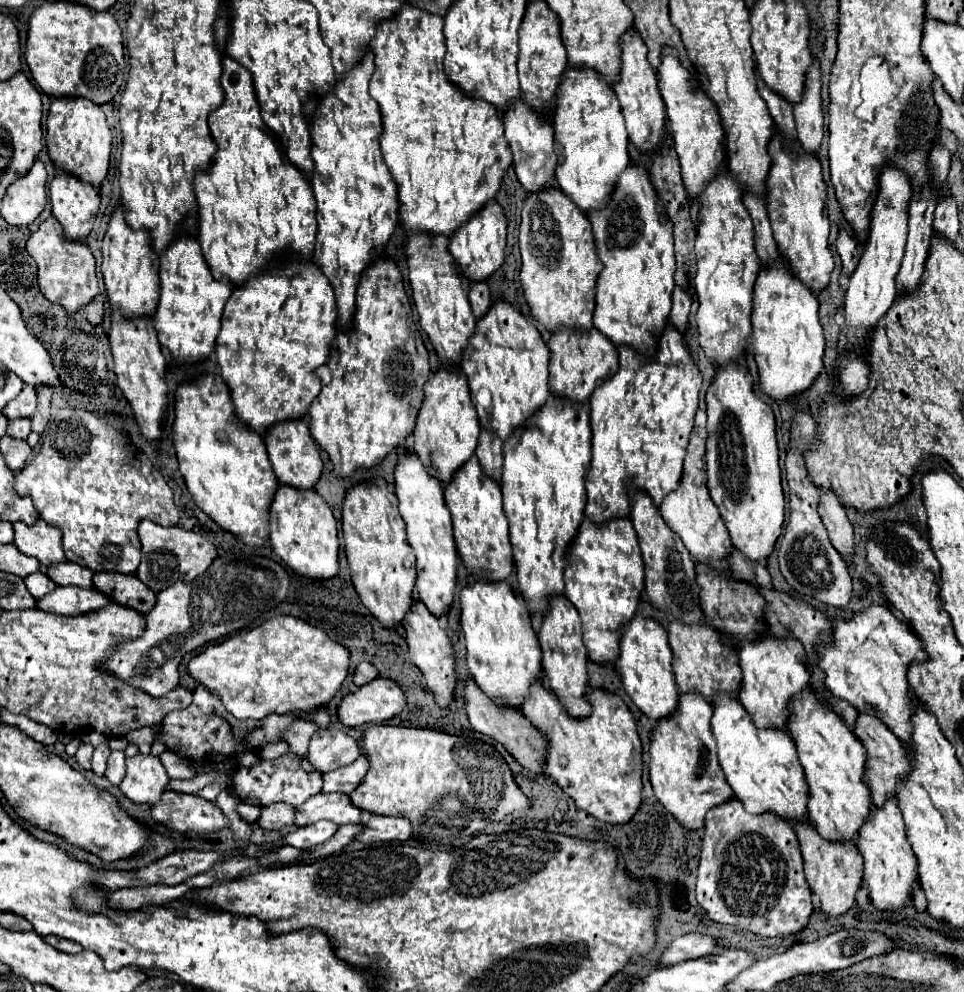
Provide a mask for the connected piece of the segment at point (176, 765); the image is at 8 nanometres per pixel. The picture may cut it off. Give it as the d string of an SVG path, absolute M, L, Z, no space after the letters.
M167 750L159 756L159 760L161 760L169 778L177 778L177 780L193 778L193 766L187 760L181 760L181 756L177 756L175 752Z

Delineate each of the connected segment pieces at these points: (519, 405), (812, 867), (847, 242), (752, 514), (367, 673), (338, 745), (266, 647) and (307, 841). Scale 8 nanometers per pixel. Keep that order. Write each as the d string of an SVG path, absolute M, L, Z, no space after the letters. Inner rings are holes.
M503 300L495 302L491 310L477 320L477 330L469 340L469 348L461 362L461 370L467 376L469 392L479 412L481 428L507 440L515 428L523 426L531 414L541 410L551 396L547 388L547 366L549 348L537 328L529 324L515 306Z
M797 824L795 832L801 842L807 882L809 882L811 890L819 896L819 902L821 902L819 910L829 918L837 918L837 916L845 914L849 908L855 906L857 890L863 886L863 858L861 858L857 846L853 842L831 844L831 842L823 840L815 832L815 828L811 828L809 824Z
M845 230L839 234L837 238L837 252L841 256L843 262L843 274L851 276L851 272L857 268L859 258L861 258L861 250L857 248L857 242L853 240L851 234L847 234Z
M725 364L719 366L719 372L713 384L707 390L707 488L709 496L721 512L721 518L729 530L731 544L753 562L763 562L775 548L775 540L783 528L785 516L785 498L781 488L781 470L779 470L779 452L775 440L775 418L771 408L757 398L753 392L753 378L745 366Z
M359 662L359 664L357 664L355 674L353 674L353 684L355 684L355 686L363 686L363 684L375 680L375 678L377 678L375 666L371 666L369 662Z
M319 728L309 740L307 760L321 774L343 768L355 762L359 756L359 744L341 730Z
M275 616L255 628L241 630L217 644L209 644L185 666L185 672L195 682L205 686L211 694L219 696L227 712L233 714L237 720L261 720L269 714L287 714L297 710L309 710L315 706L325 706L337 694L341 682L347 676L347 670L349 652L337 642L329 640L329 636L321 628L315 628L293 616Z
M323 820L323 822L317 822L317 824L305 826L305 828L295 828L293 832L289 830L285 834L285 842L299 848L299 850L305 850L305 848L311 848L315 844L323 844L325 840L329 840L337 832L337 828L339 828L337 824Z

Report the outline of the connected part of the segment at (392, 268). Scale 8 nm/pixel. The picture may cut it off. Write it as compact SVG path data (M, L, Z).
M377 258L371 268L361 276L357 290L357 310L353 316L353 328L337 334L331 358L317 368L321 378L321 394L309 408L309 432L321 450L329 454L333 474L337 478L349 478L355 470L369 470L381 464L393 448L403 446L405 438L413 432L417 414L423 402L423 386L431 374L429 354L423 346L417 328L411 328L411 304L403 288L399 268L385 258Z

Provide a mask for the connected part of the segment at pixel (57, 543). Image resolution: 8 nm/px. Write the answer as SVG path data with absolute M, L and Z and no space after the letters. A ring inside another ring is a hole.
M37 520L27 526L25 522L15 522L15 540L13 544L27 556L35 556L41 566L51 566L57 562L65 562L61 532L55 526L49 526L45 520Z

